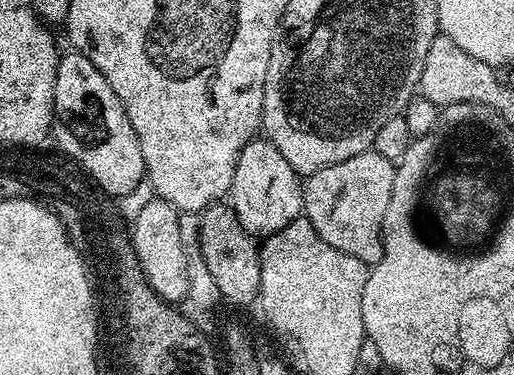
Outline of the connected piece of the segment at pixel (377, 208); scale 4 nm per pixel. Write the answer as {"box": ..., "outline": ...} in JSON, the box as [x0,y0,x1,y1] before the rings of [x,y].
{"box":[302,150,395,266],"outline":[[[371,150],[348,158],[348,162],[336,162],[336,166],[316,170],[305,177],[302,186],[304,218],[312,222],[316,234],[320,234],[328,246],[336,246],[336,250],[360,258],[367,266],[378,264],[382,257],[382,227],[384,214],[388,214],[388,198],[392,198],[395,167],[395,161]]]}

